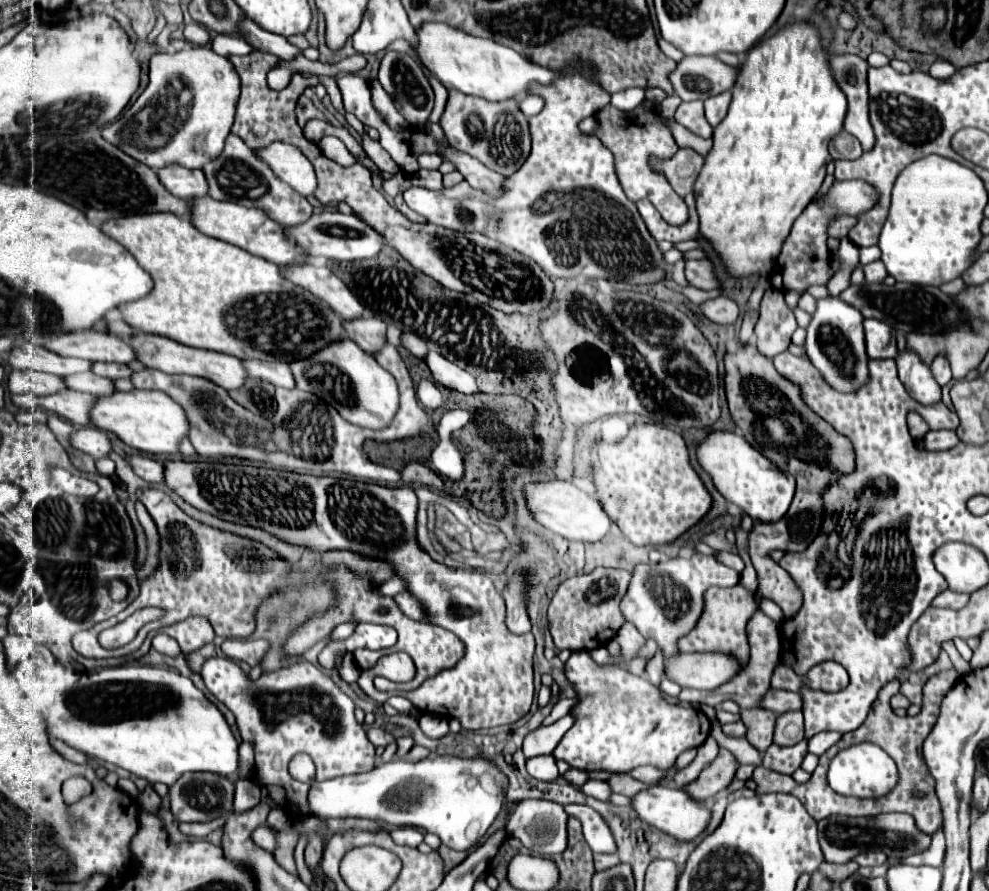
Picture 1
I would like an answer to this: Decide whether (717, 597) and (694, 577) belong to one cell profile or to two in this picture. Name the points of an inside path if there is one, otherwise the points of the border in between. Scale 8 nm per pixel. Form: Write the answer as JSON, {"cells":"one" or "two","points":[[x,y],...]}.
{"cells":"two","points":[[680,653],[678,649],[679,640],[697,626],[698,619],[702,616],[702,611],[705,607],[705,592],[712,587],[730,588],[739,583]]}

